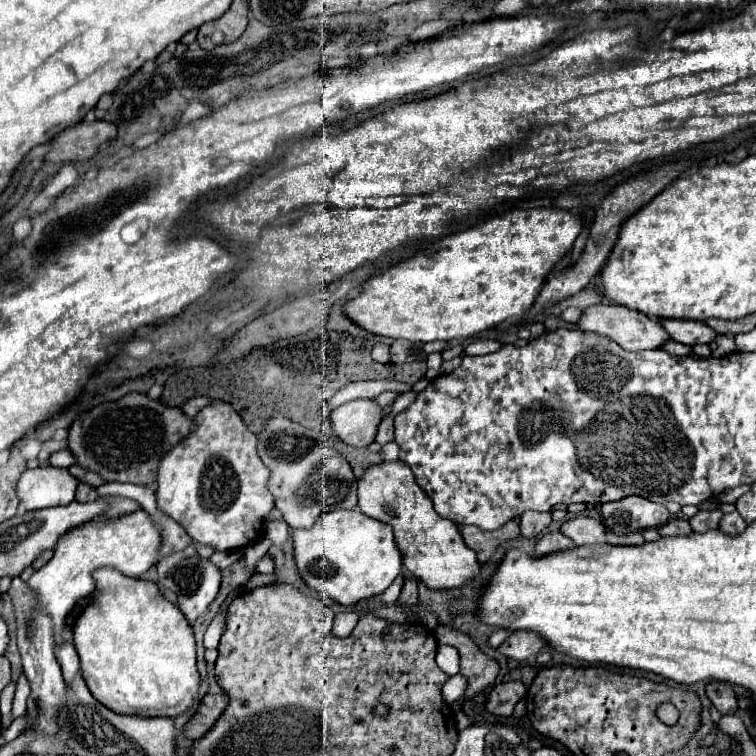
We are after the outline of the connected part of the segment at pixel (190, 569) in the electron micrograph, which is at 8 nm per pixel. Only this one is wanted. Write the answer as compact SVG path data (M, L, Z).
M174 553L164 557L158 565L158 583L166 589L172 589L178 595L178 609L184 613L184 617L188 619L190 625L194 625L198 621L198 617L202 613L208 611L210 603L216 599L218 589L220 589L220 569L214 567L208 559L202 557L182 557L182 553Z

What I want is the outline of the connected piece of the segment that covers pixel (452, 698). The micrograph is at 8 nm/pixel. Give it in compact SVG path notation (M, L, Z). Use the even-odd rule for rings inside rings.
M460 673L448 678L442 687L442 696L448 703L456 703L464 697L467 688L467 680Z

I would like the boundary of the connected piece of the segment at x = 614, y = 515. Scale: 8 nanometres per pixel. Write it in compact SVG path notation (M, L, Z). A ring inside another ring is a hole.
M632 495L632 497L624 497L622 501L604 503L602 517L604 517L604 525L610 531L622 535L622 533L634 533L652 527L662 527L670 519L670 513L660 503L652 503L644 497Z

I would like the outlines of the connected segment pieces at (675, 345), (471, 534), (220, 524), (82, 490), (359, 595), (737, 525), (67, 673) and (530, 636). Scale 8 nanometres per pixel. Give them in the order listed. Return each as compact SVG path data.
M668 341L664 347L662 347L664 351L668 351L670 355L682 355L682 357L686 357L686 355L692 355L692 347L686 347L686 345L682 345L682 343L678 343L678 341Z
M518 519L506 523L502 529L498 531L482 531L476 527L462 527L462 537L466 541L466 545L470 549L476 551L478 561L486 563L492 559L494 551L498 549L498 545L502 545L508 539L518 539L520 537L520 527L518 527Z
M216 401L204 407L194 417L198 429L188 439L180 441L168 453L158 467L158 509L170 515L184 531L200 545L210 545L214 551L236 551L244 549L248 543L254 543L262 535L262 525L266 515L274 509L274 497L268 489L268 469L260 461L256 445L258 437L242 423L240 415L232 409L230 403Z
M84 483L78 485L78 489L76 489L76 501L78 503L88 503L88 501L94 501L96 497L98 495L96 495L96 489L94 487L88 487Z
M358 509L326 511L310 529L296 529L294 557L308 587L326 593L344 607L354 607L360 599L384 593L402 573L404 565L392 527Z
M736 511L724 515L720 521L720 531L724 531L724 535L740 535L744 533L744 529L746 529L746 523Z
M64 643L62 647L56 649L56 659L62 667L62 677L66 681L66 685L72 685L72 681L78 677L80 673L80 661L78 661L78 653L74 649L72 643Z
M516 631L512 633L500 647L498 651L502 655L506 655L508 659L518 659L518 661L524 661L528 659L530 655L538 653L542 647L546 647L548 643L544 641L544 637L540 637L538 633L532 633L532 631Z

